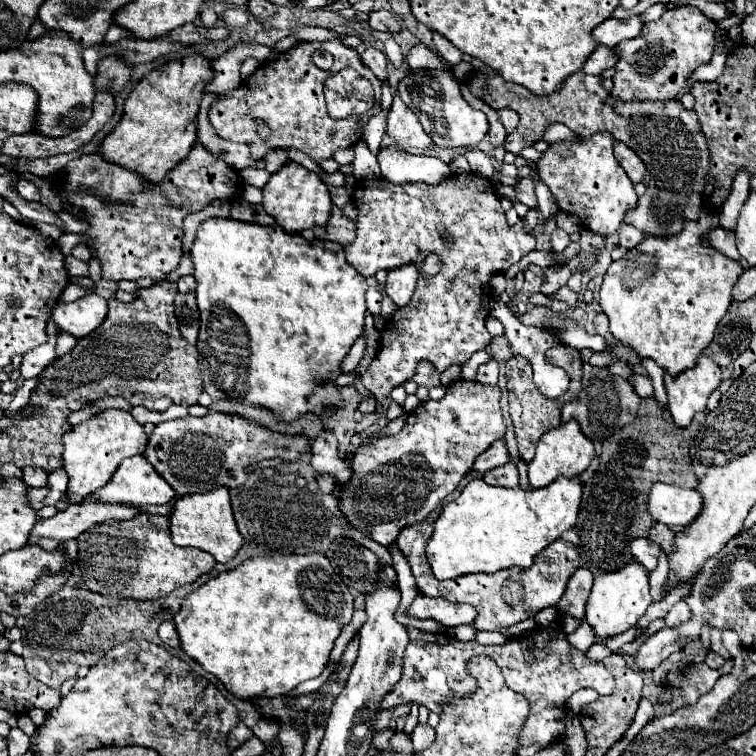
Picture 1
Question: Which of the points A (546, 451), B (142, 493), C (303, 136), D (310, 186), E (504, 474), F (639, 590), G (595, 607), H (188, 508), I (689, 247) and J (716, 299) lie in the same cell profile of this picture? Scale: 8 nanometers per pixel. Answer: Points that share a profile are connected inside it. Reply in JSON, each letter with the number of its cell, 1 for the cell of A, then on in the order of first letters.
{"A":1,"B":2,"C":3,"D":4,"E":5,"F":6,"G":6,"H":7,"I":8,"J":8}

